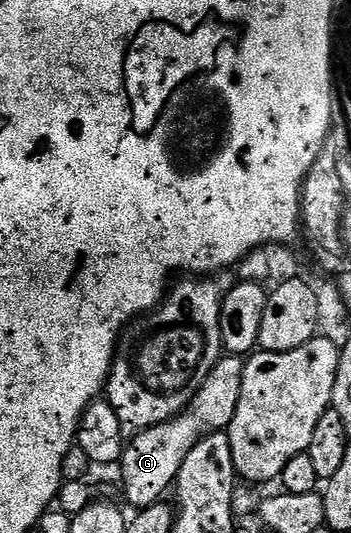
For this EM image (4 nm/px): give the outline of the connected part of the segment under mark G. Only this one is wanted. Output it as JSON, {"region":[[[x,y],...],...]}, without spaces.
{"region":[[[224,356],[213,368],[205,384],[195,394],[195,399],[176,418],[165,420],[156,426],[145,428],[134,435],[123,447],[123,494],[136,511],[164,501],[166,490],[170,491],[175,478],[185,464],[185,456],[197,448],[199,441],[209,434],[226,431],[237,412],[237,400],[241,400],[241,380],[244,359],[239,356]]]}

